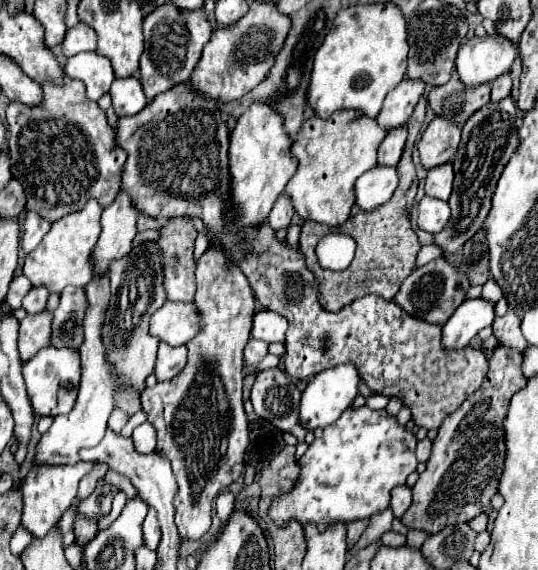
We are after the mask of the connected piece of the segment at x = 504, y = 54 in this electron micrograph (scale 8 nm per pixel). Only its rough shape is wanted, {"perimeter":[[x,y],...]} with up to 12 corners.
{"perimeter":[[501,35],[471,37],[455,69],[465,85],[509,73],[519,49]]}

